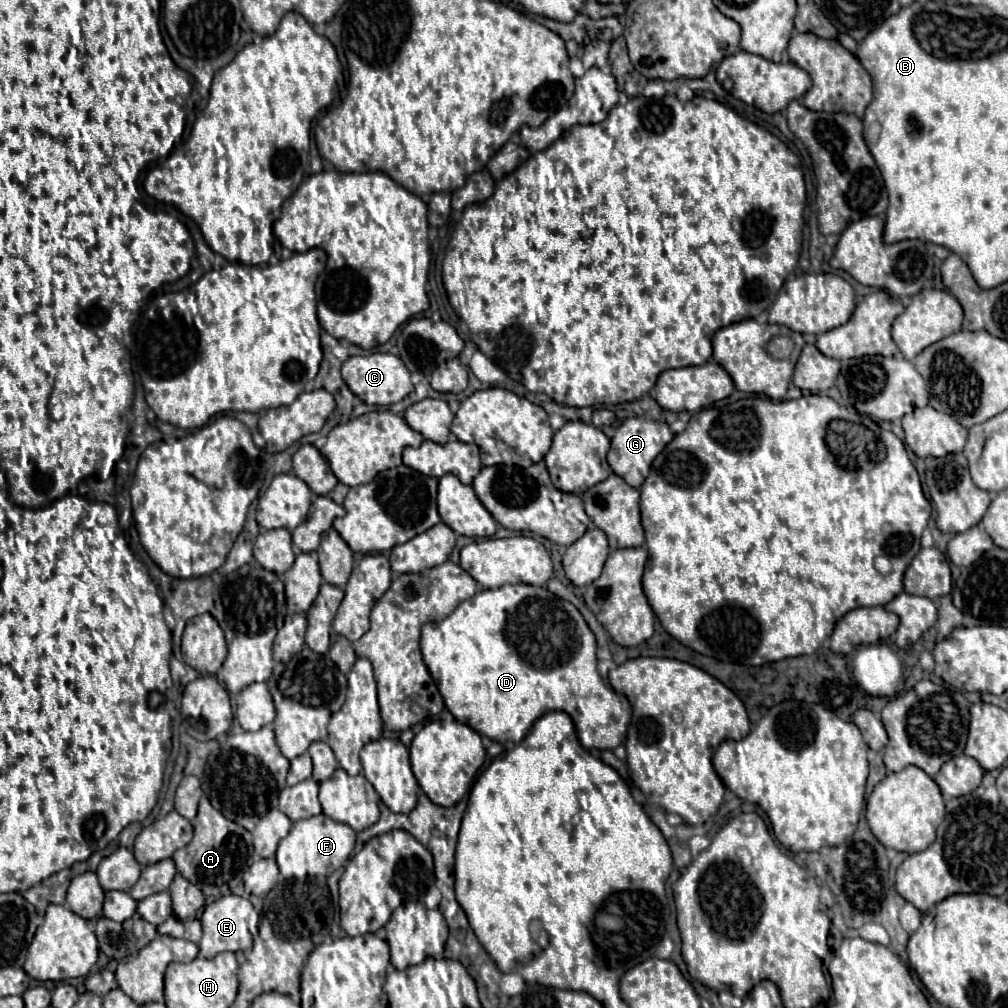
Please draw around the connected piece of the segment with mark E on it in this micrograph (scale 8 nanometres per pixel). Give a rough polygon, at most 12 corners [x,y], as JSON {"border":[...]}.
{"border":[[227,895],[203,911],[199,953],[253,947],[249,899]]}

